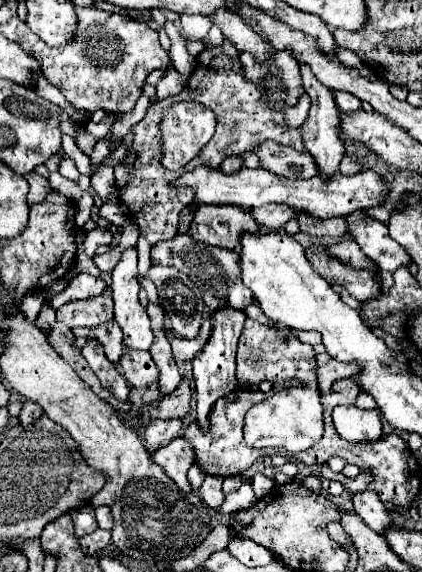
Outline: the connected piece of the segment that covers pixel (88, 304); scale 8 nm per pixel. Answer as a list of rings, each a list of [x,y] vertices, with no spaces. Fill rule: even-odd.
[[[106,285],[105,294],[88,300],[73,300],[63,304],[56,313],[57,322],[69,328],[85,326],[97,328],[103,322],[113,320],[112,288]]]

